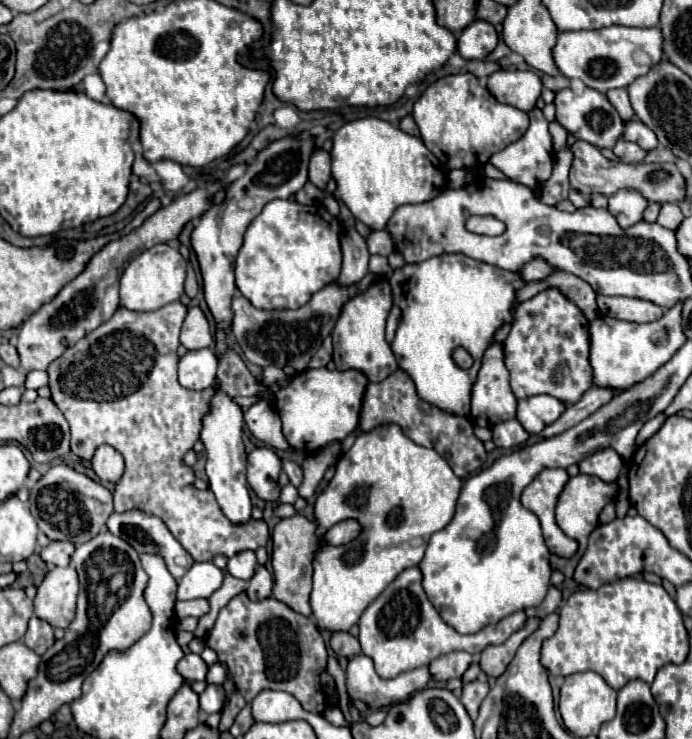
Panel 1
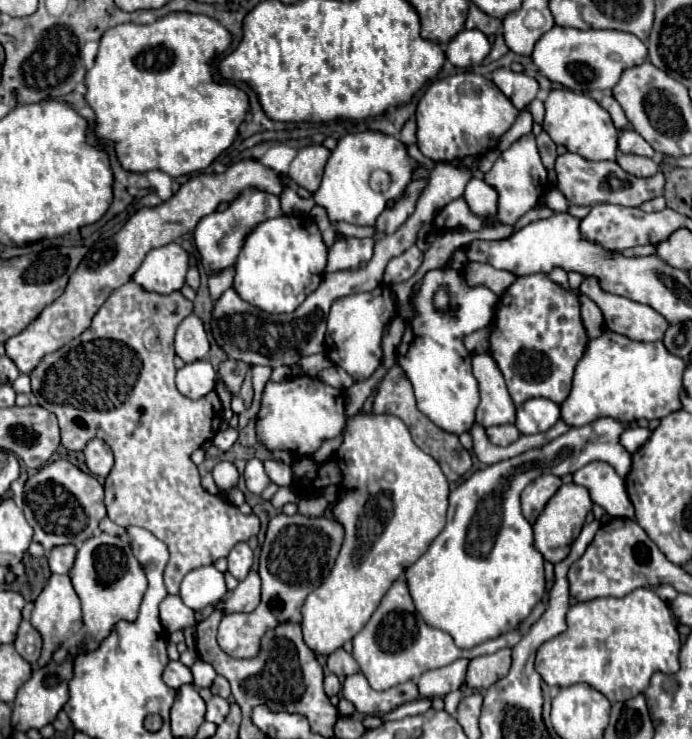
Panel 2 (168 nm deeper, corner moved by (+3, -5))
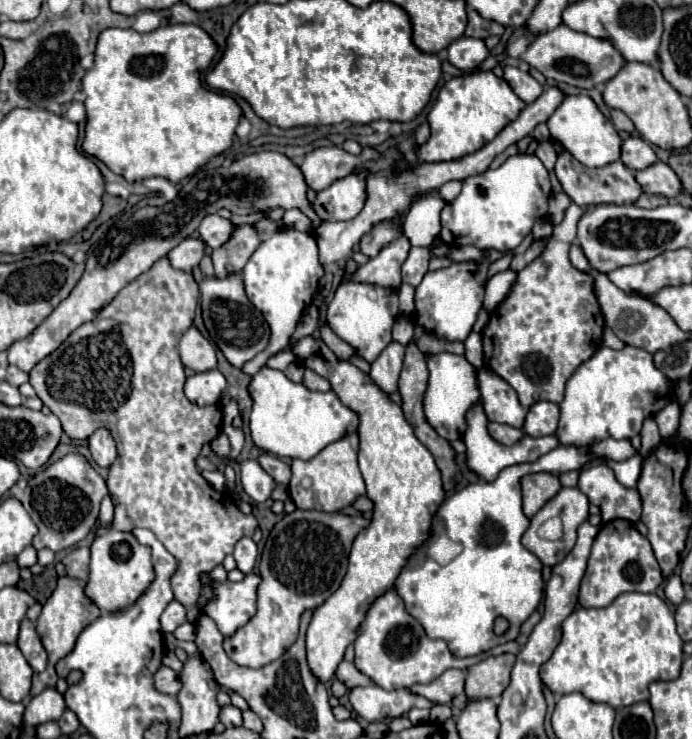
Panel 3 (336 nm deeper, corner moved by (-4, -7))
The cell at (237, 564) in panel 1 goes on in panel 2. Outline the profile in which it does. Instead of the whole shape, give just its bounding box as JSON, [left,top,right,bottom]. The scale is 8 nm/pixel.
[227,542,253,580]

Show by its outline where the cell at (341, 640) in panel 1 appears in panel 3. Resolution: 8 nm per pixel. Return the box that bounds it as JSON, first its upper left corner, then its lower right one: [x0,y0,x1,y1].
[336,660,370,688]

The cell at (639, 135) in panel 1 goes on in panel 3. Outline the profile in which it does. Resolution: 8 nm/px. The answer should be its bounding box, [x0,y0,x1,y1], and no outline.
[620,136,656,170]

